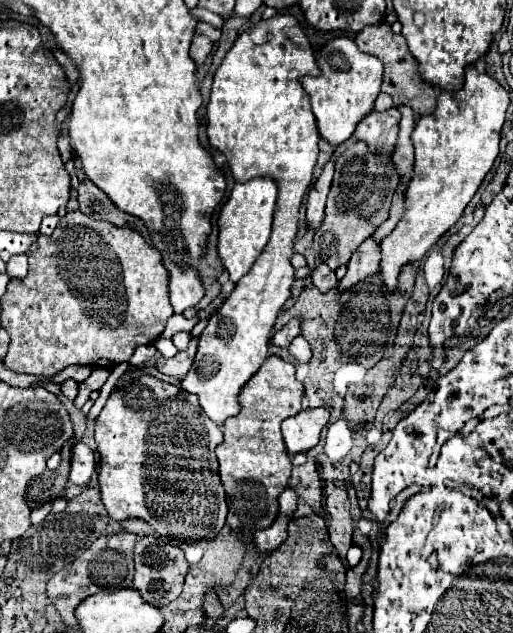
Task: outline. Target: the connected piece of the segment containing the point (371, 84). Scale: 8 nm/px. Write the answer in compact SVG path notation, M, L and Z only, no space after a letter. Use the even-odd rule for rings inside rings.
M346 36L332 38L324 46L320 46L316 64L322 74L314 78L302 78L302 86L310 94L312 112L316 116L322 138L326 138L332 146L338 146L354 134L362 116L374 110L374 100L380 94L384 66L376 56L360 52L356 42Z

